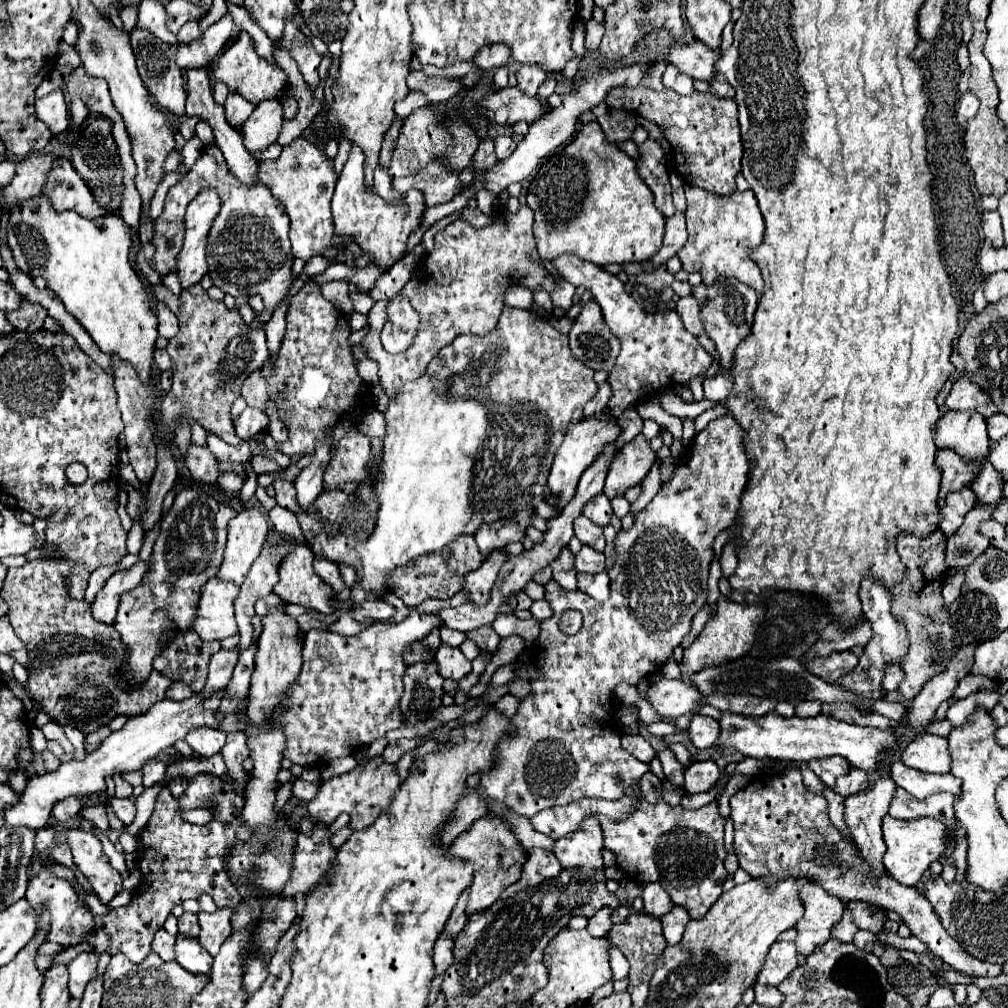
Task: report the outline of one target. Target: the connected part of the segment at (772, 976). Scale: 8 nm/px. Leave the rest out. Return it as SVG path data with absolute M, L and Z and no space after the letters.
M777 941L771 945L765 965L759 971L757 983L763 985L779 985L787 975L797 967L797 949L793 941Z

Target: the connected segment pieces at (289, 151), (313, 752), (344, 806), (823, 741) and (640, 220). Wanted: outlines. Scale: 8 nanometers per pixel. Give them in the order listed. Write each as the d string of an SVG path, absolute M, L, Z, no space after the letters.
M299 135L291 145L283 147L283 153L277 161L261 161L259 163L259 181L267 185L273 197L283 203L289 219L291 219L291 249L293 255L309 261L315 255L321 255L325 249L335 245L353 243L351 237L335 235L333 219L331 219L331 197L337 181L337 173L333 169L333 159L329 159L307 135Z
M413 609L403 621L375 621L365 631L353 637L345 637L331 631L313 629L305 633L303 641L303 669L295 691L291 693L291 703L287 703L287 713L283 715L283 731L287 735L287 747L283 755L301 767L315 767L315 763L329 763L333 759L347 757L355 749L381 739L387 731L401 727L399 699L403 693L403 673L407 669L403 661L403 649L425 639L433 629L441 627L441 619L433 613L423 613Z
M379 757L365 761L365 765L357 765L353 771L321 783L317 797L311 799L311 803L307 805L309 819L313 823L323 823L325 827L329 827L341 813L347 811L351 815L350 826L353 831L367 829L391 805L397 783L401 783L401 779L395 773L395 765L383 763Z
M769 711L767 715L759 717L759 719L747 719L741 715L731 715L731 713L723 713L721 721L721 735L715 743L717 749L725 751L725 749L733 749L745 757L753 757L753 759L775 759L775 761L789 761L789 763L807 763L811 759L825 759L825 757L835 757L841 755L845 757L853 767L857 769L865 769L865 771L873 771L875 763L879 763L881 753L883 757L891 751L897 749L897 739L895 735L889 735L887 731L881 731L877 727L859 727L859 725L851 725L839 719L833 719L829 715L817 715L817 717L809 717L809 719L801 719L801 717L779 717L777 713Z
M599 123L583 125L575 139L559 153L551 155L531 179L527 189L527 205L535 213L533 235L537 241L537 251L543 261L555 261L561 255L577 255L583 261L591 261L599 267L611 263L637 263L649 261L661 247L665 217L657 211L653 203L651 189L643 183L637 173L637 163L617 145L605 141Z

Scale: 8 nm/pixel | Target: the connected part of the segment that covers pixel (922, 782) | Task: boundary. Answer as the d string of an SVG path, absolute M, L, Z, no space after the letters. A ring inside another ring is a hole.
M901 761L891 763L891 777L901 789L911 793L919 801L933 795L933 793L941 793L941 791L949 791L957 797L959 787L961 787L961 779L957 779L951 773L945 773L945 775L919 773L919 771L903 765Z

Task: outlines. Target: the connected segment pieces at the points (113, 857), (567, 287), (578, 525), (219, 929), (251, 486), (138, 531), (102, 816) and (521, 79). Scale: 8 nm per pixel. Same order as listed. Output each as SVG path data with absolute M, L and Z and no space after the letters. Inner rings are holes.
M100 833L100 837L97 838L102 842L103 853L105 853L109 861L111 861L111 865L113 865L117 871L123 871L123 869L125 869L125 857L123 857L123 853L119 853L119 851L113 847L113 843L102 833Z
M561 281L555 287L555 291L551 293L551 299L553 299L553 305L555 307L567 311L573 305L573 295L575 295L575 287L569 281Z
M581 515L581 517L575 519L573 527L575 527L577 539L579 539L583 545L589 545L589 547L593 547L593 549L597 549L597 551L603 551L603 549L605 549L603 529L601 529L599 525L591 523L587 517Z
M218 908L215 913L199 913L199 943L207 949L209 955L217 955L219 947L231 935L231 917L235 913L235 908Z
M250 461L244 464L244 469L247 471L247 480L244 482L240 490L240 499L242 503L247 503L255 494L257 488L257 477L258 475L254 473L252 464Z
M135 521L131 531L129 531L129 539L127 539L127 551L129 553L139 553L141 545L143 545L143 533L145 533L143 527Z
M90 806L88 808L83 808L82 810L85 811L79 812L79 817L90 820L102 831L110 828L107 814L103 806Z
M523 65L517 71L517 85L519 85L519 89L523 89L529 95L537 95L537 89L545 81L545 77L547 77L547 73L541 67L537 67L537 65Z

